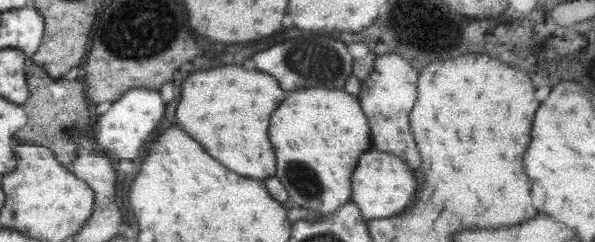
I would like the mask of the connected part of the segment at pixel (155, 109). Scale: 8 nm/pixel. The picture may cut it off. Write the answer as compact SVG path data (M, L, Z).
M136 89L129 90L116 100L106 114L102 114L96 122L96 142L98 146L106 148L110 158L118 160L132 160L138 156L144 144L148 144L148 136L156 130L158 122L164 116L164 102L158 92L152 90Z

